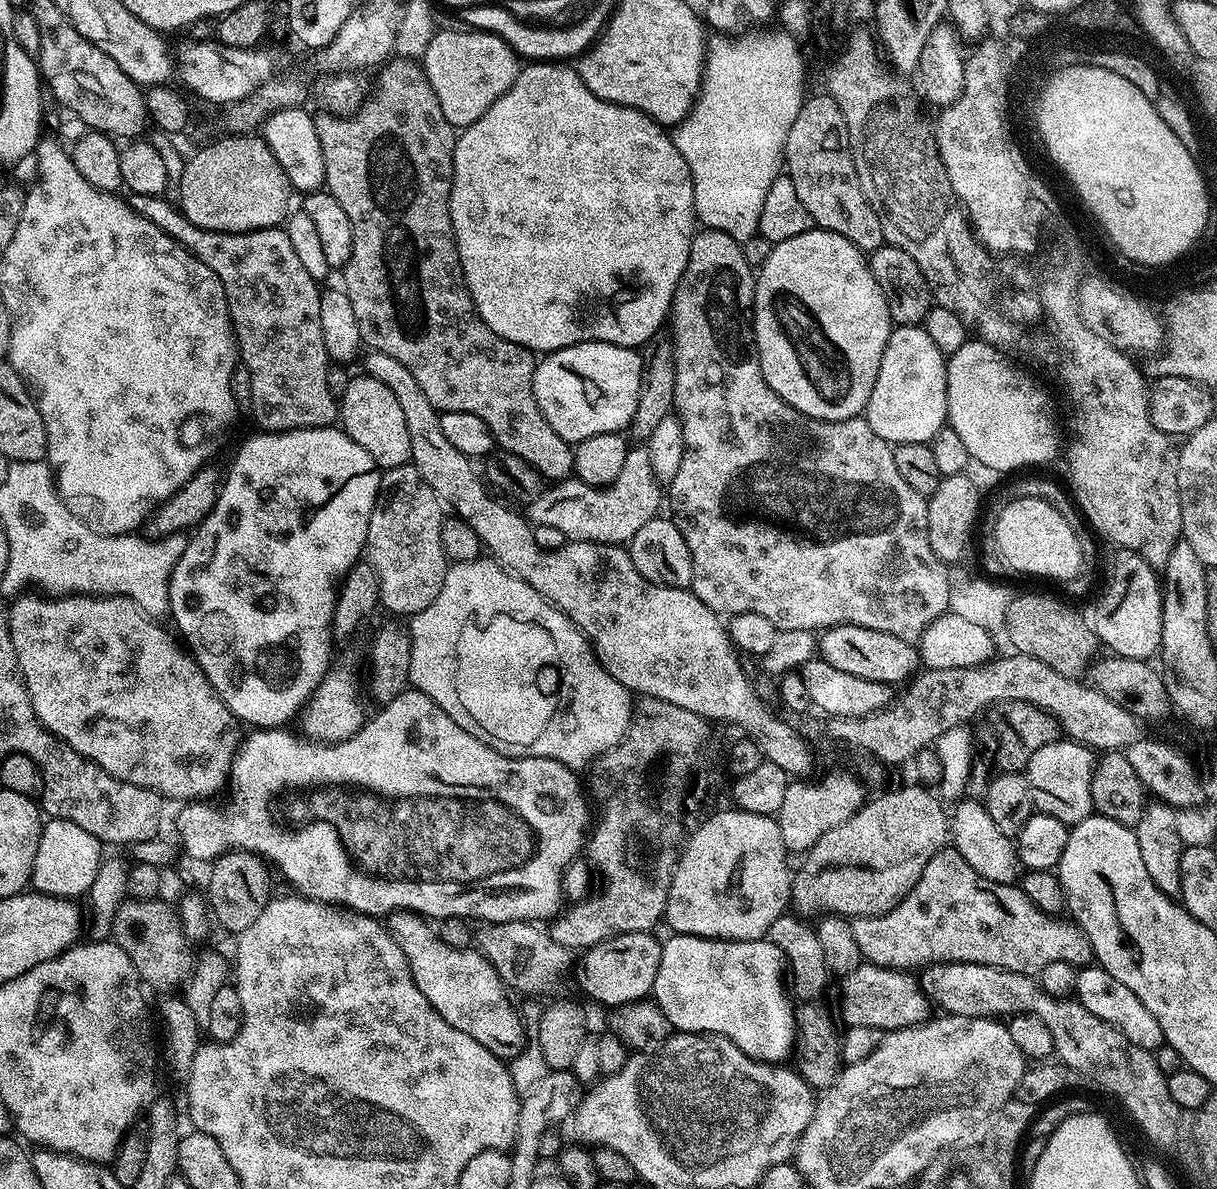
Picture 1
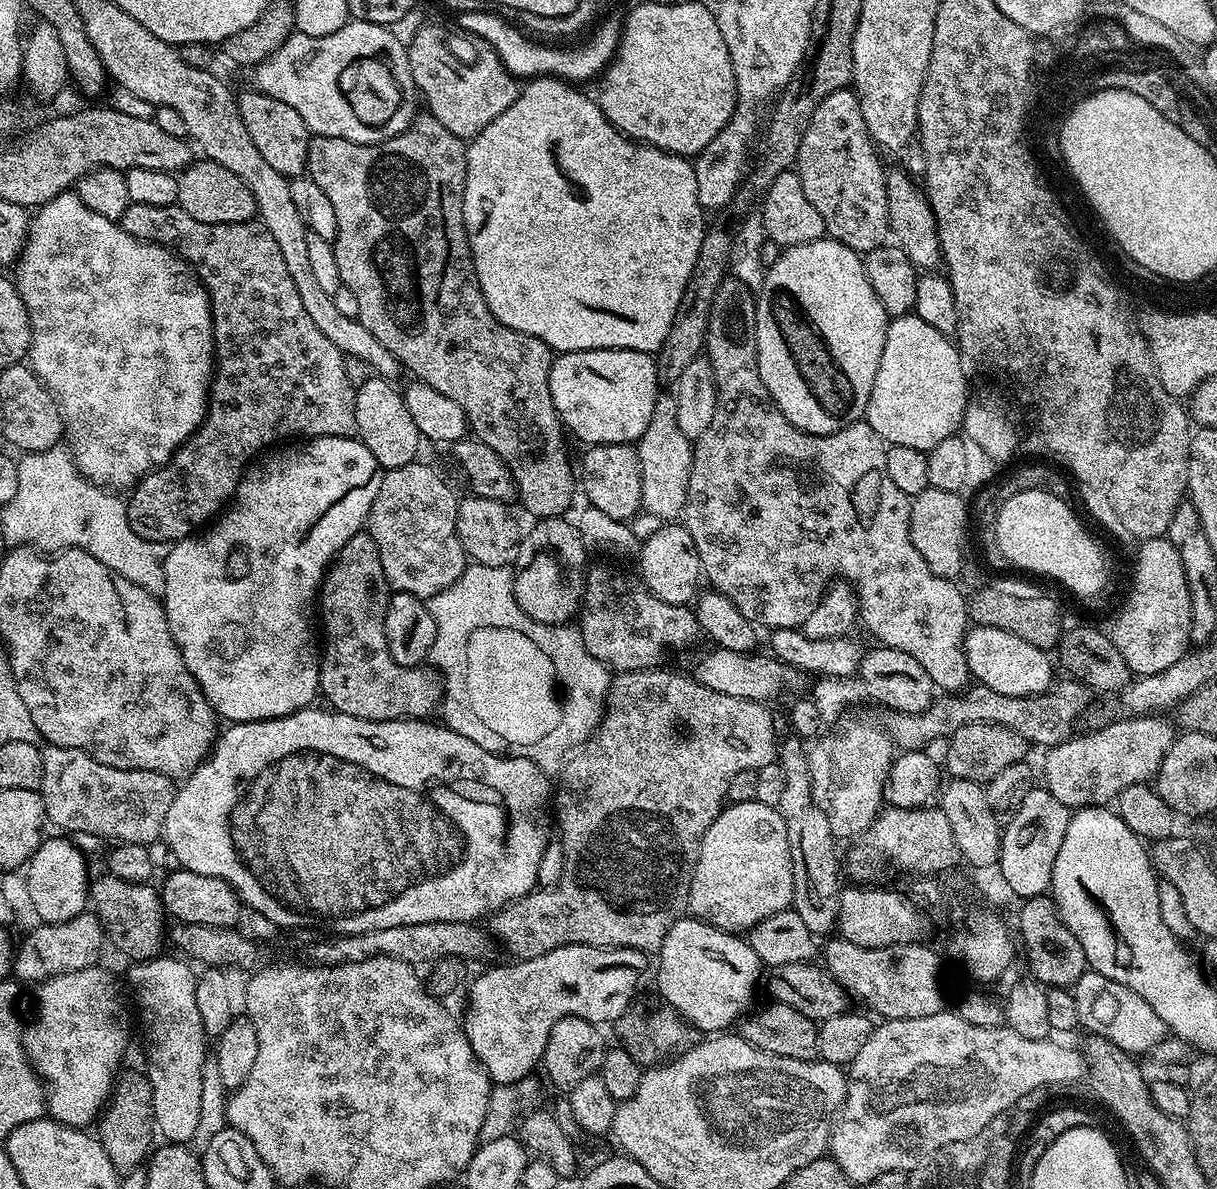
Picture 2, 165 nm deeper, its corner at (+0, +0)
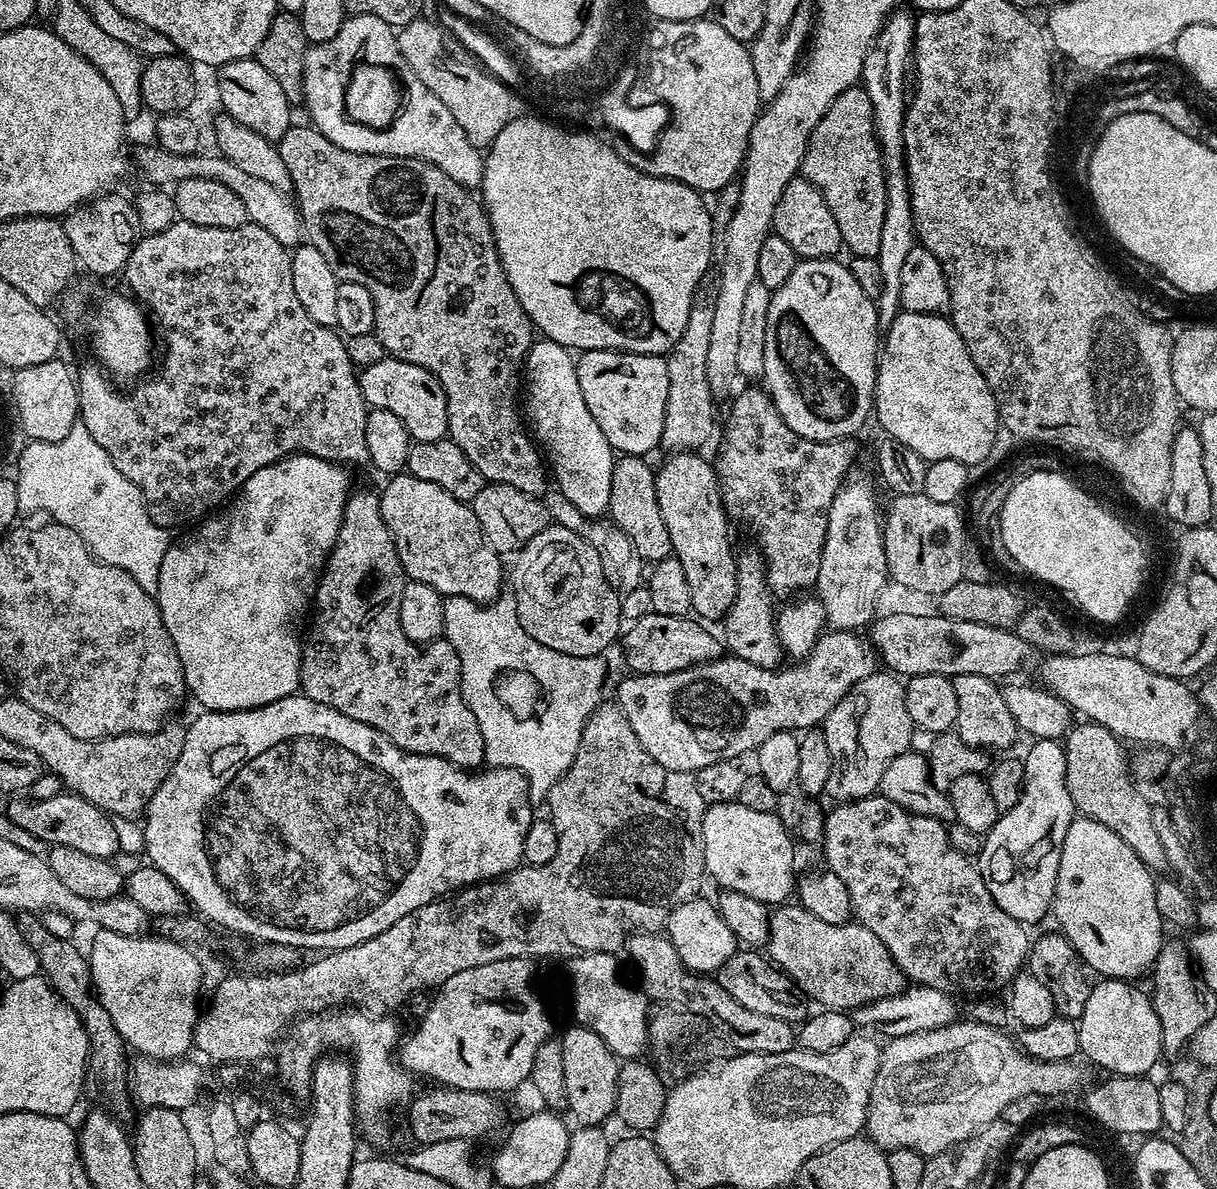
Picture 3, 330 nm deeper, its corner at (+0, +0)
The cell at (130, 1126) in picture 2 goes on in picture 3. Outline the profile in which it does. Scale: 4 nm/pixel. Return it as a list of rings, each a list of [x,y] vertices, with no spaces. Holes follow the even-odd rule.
[[[21,912],[16,916],[18,930],[22,930],[22,938],[30,942],[30,950],[38,954],[40,972],[57,996],[61,996],[71,1008],[80,1015],[84,1029],[88,1035],[88,1069],[85,1072],[85,1089],[88,1094],[98,1098],[104,1096],[108,1100],[120,1101],[128,1094],[128,1057],[122,1034],[110,1022],[110,1014],[100,1004],[92,987],[92,971],[88,965],[88,957],[83,951],[72,945],[69,938],[58,938],[58,934],[46,930],[43,919],[35,912]]]

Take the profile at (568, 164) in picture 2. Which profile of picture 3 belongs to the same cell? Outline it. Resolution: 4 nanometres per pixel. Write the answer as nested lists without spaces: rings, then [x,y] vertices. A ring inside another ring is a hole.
[[[517,115],[515,118],[509,120],[506,126],[502,126],[502,131],[498,133],[498,138],[494,138],[492,145],[486,149],[486,155],[484,156],[484,173],[480,179],[478,192],[482,197],[484,211],[488,214],[488,221],[492,227],[494,242],[496,243],[496,249],[498,250],[500,261],[504,267],[504,273],[510,282],[510,286],[514,290],[514,294],[518,294],[518,302],[522,302],[522,310],[526,310],[526,314],[532,320],[533,325],[535,325],[539,331],[541,328],[541,330],[544,331],[541,333],[543,333],[547,339],[558,342],[561,346],[569,350],[577,350],[576,348],[580,348],[579,350],[583,350],[584,352],[602,352],[605,350],[611,350],[613,352],[637,352],[643,356],[659,356],[669,353],[686,328],[695,287],[698,286],[699,279],[702,278],[703,272],[712,264],[712,248],[714,243],[714,236],[712,236],[712,230],[714,231],[713,213],[710,211],[710,208],[708,212],[707,206],[704,205],[705,197],[697,192],[696,189],[686,186],[677,180],[663,180],[661,176],[651,176],[645,172],[639,172],[639,170],[634,166],[630,166],[615,152],[607,139],[599,140],[599,138],[596,137],[599,135],[593,134],[591,131],[572,130],[576,132],[567,132],[566,129],[559,128],[559,126],[564,126],[553,122],[551,119],[544,118],[546,120],[539,120],[536,116],[519,116],[520,115]]]

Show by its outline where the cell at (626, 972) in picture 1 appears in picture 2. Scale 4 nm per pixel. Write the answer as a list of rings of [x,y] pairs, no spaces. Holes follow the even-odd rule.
[[[567,944],[561,948],[550,950],[546,954],[542,954],[538,958],[530,958],[529,960],[516,960],[515,962],[508,962],[512,964],[500,964],[497,968],[488,968],[480,977],[473,979],[467,985],[468,990],[468,1009],[462,1015],[462,1027],[466,1038],[470,1042],[470,1046],[474,1050],[474,1054],[479,1058],[480,1065],[488,1071],[488,1078],[493,1085],[498,1084],[516,1084],[524,1077],[531,1077],[534,1070],[544,1058],[544,1047],[548,1041],[550,1030],[554,1026],[554,1022],[558,1022],[567,1016],[577,1016],[586,1022],[595,1024],[597,1026],[611,1025],[616,1019],[624,1013],[633,1000],[637,999],[638,992],[636,987],[640,984],[640,979],[644,976],[644,971],[648,968],[649,957],[638,950],[630,950],[629,948],[595,948],[594,946],[586,946],[585,944]]]

